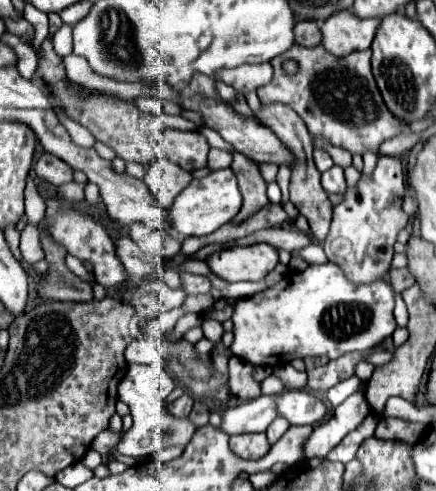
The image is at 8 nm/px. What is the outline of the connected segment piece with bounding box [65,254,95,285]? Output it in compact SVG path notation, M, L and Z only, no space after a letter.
M67 254L65 257L66 266L70 271L72 271L78 277L81 277L84 281L87 281L90 285L93 284L95 279L91 276L90 272L85 268L82 261L76 257Z

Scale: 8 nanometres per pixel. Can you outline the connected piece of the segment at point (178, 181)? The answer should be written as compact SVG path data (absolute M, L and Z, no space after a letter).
M153 159L143 181L147 183L159 205L167 209L173 199L189 185L191 173L183 171L183 167L177 167L177 163L171 163L169 159Z

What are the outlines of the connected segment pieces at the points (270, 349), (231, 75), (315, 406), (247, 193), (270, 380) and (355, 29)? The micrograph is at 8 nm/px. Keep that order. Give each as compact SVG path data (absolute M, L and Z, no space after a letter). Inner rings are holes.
M331 261L309 265L303 273L297 271L263 293L237 301L231 353L253 367L273 367L287 353L291 361L295 357L305 359L321 355L337 359L351 351L369 351L395 331L393 307L395 291L385 277L371 283L353 283L341 267ZM317 313L321 313L321 319Z
M247 63L247 65L239 65L233 69L219 69L217 71L217 79L231 85L235 91L247 93L251 89L257 89L265 83L269 83L273 75L273 67L271 63Z
M303 389L287 391L277 397L277 415L291 425L313 425L327 413L327 405L313 393Z
M233 153L231 169L235 171L235 175L239 179L239 191L243 195L241 211L231 221L235 225L239 225L239 223L247 221L249 217L253 217L259 209L263 209L269 203L269 199L265 193L267 185L263 181L263 177L259 175L259 167L251 159L245 159L241 153Z
M269 375L263 383L261 383L261 389L263 389L263 395L275 395L275 393L281 393L285 387L285 383L277 377L277 375Z
M337 11L321 25L323 41L329 53L345 57L353 51L365 51L371 47L381 19L361 19L353 11Z

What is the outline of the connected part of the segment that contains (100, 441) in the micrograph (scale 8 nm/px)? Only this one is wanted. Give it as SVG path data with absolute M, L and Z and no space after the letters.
M102 431L95 437L91 447L102 456L107 456L111 452L111 449L119 443L121 439L121 433L109 433L109 431Z

